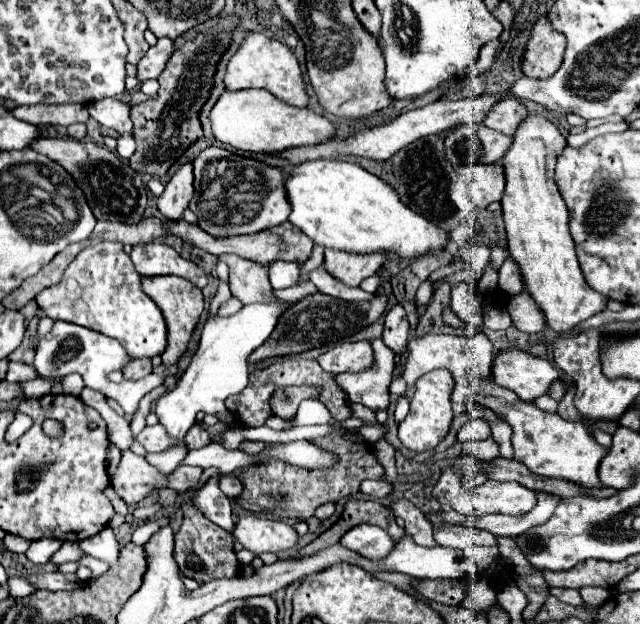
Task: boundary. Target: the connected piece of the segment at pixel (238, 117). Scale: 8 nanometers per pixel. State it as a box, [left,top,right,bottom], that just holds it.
[210,90,334,152]

